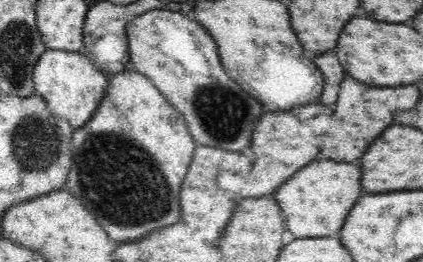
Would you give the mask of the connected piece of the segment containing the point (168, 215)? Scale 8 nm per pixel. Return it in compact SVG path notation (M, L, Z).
M127 68L108 76L109 86L98 109L85 125L73 130L73 162L67 178L67 190L97 218L115 242L129 242L152 233L153 229L180 221L181 185L198 144L193 140L184 116L139 71Z

